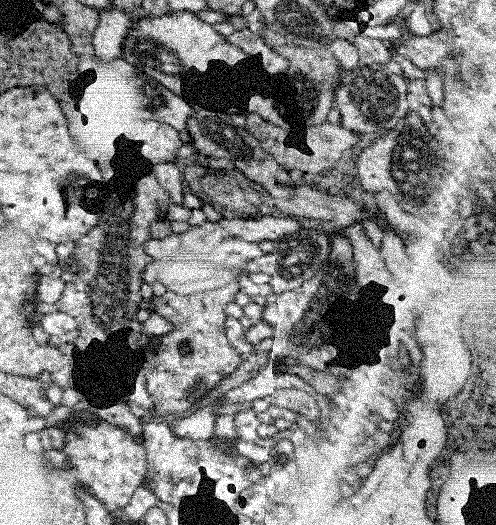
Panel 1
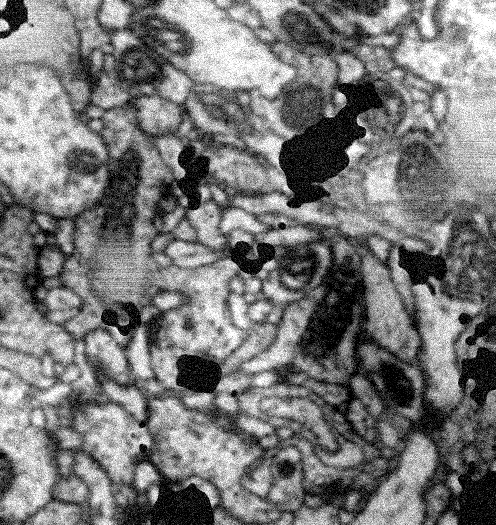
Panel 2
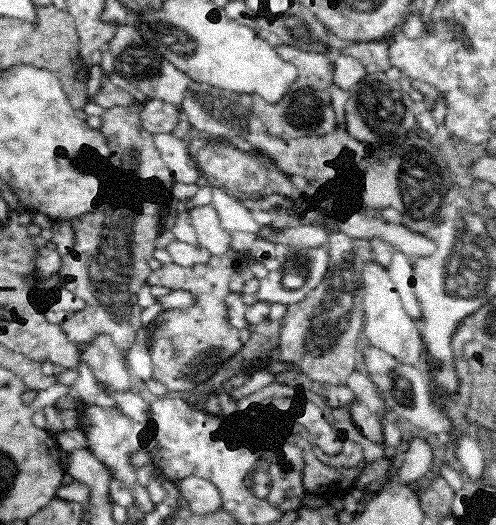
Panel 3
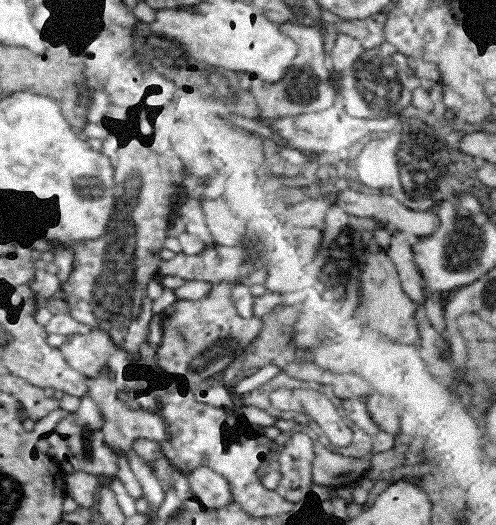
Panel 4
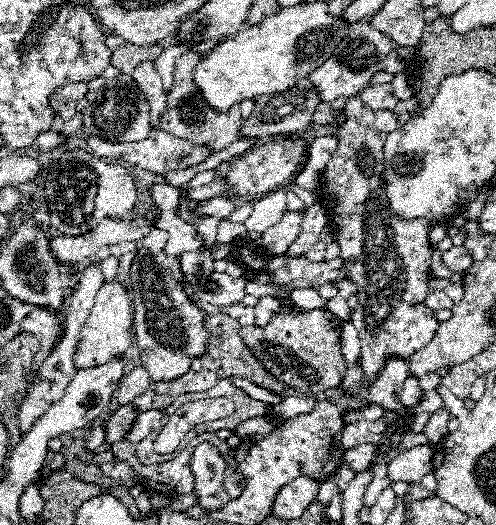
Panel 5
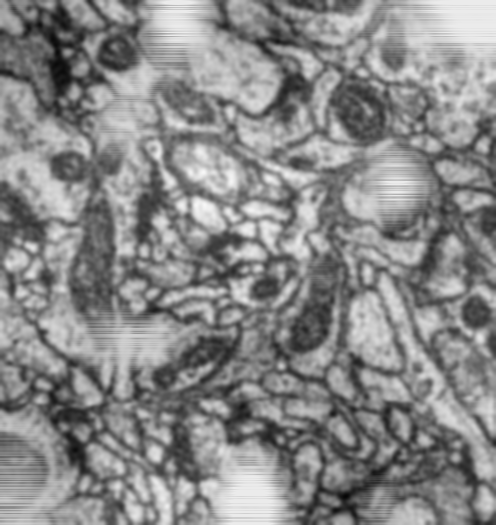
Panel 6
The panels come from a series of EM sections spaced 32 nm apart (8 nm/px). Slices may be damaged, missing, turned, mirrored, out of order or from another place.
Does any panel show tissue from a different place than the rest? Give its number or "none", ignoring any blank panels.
none

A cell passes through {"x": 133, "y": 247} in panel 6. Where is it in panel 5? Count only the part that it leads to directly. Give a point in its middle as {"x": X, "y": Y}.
{"x": 389, "y": 260}

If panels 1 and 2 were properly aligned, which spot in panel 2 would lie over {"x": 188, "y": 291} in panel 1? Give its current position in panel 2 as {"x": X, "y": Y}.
{"x": 191, "y": 266}

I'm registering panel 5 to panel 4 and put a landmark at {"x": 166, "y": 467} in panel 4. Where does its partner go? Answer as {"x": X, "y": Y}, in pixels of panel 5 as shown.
{"x": 339, "y": 476}

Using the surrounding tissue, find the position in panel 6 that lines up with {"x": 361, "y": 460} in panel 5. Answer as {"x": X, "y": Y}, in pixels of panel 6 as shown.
{"x": 154, "y": 459}

